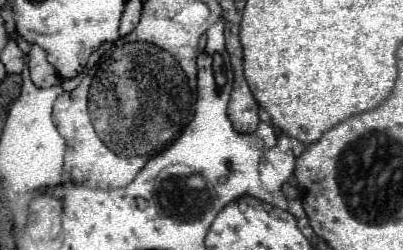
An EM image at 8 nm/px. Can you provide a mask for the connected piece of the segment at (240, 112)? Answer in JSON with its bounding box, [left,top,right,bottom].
[227,69,259,133]

